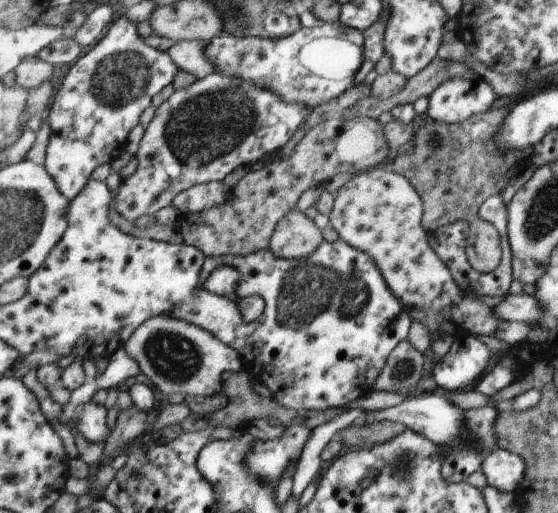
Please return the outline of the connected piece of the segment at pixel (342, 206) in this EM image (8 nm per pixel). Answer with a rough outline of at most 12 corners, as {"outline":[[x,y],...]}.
{"outline":[[391,166],[353,176],[330,217],[435,331],[500,321],[432,249],[423,197]]}

